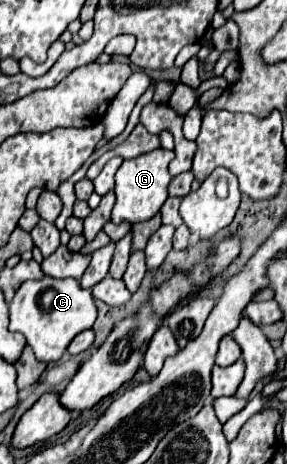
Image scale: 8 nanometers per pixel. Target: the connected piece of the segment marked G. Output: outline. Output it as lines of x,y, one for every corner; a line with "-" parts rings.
158,147
154,151
148,151
146,155
138,155
136,159
128,159
120,165
116,171
116,205
112,209
112,221
128,221
128,223
140,223
154,217
164,201
168,199
168,183
172,175
168,173
168,163
174,157
174,151
168,151
164,147

